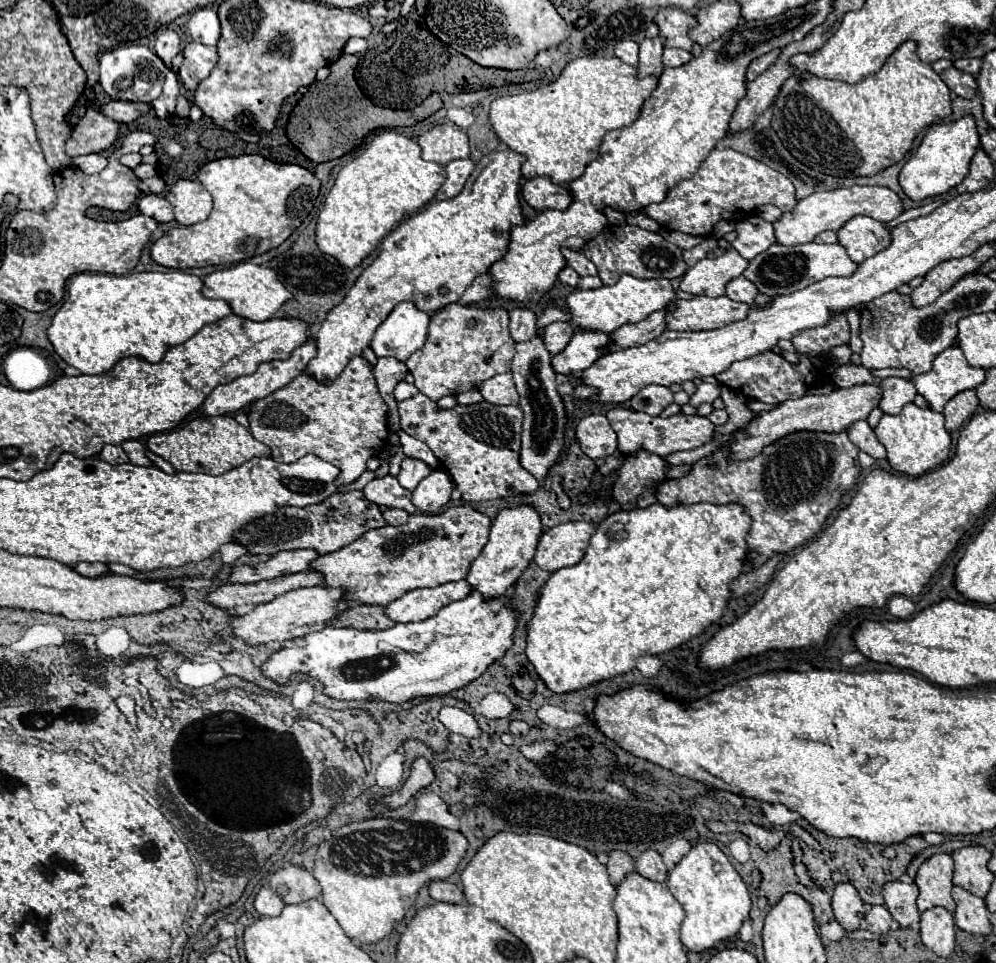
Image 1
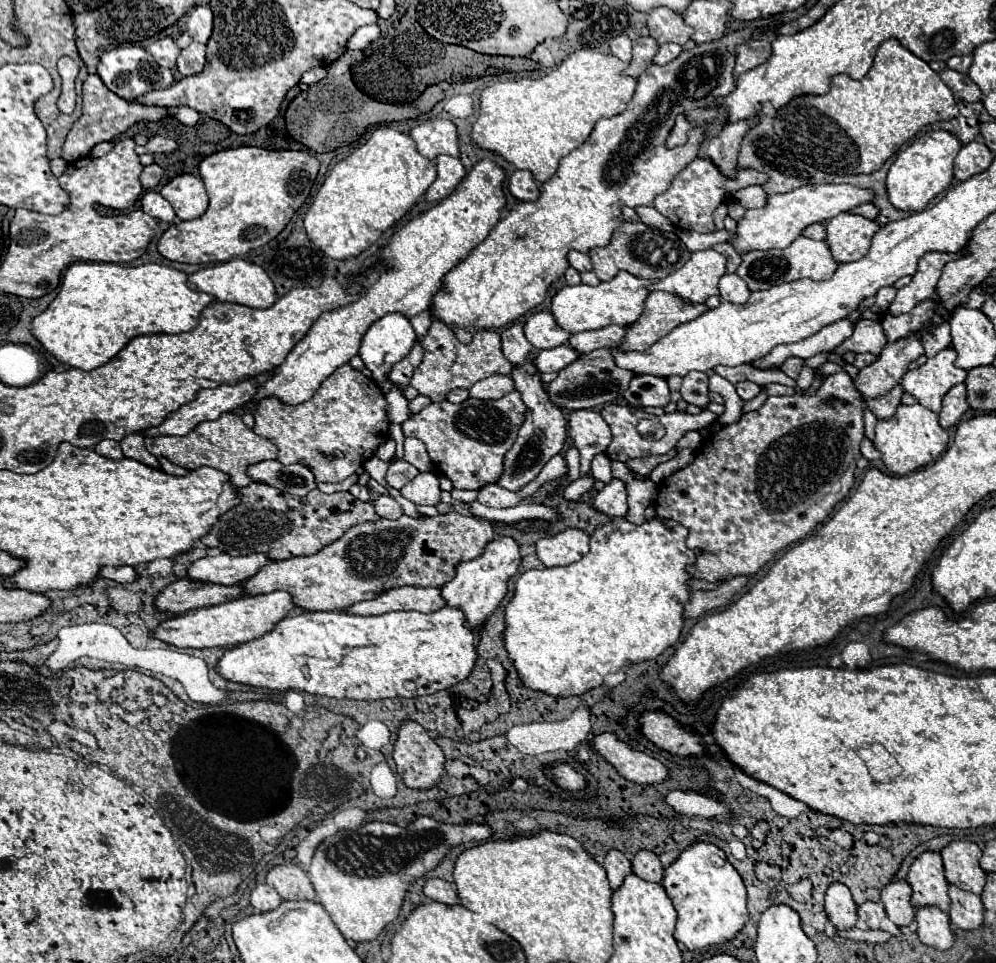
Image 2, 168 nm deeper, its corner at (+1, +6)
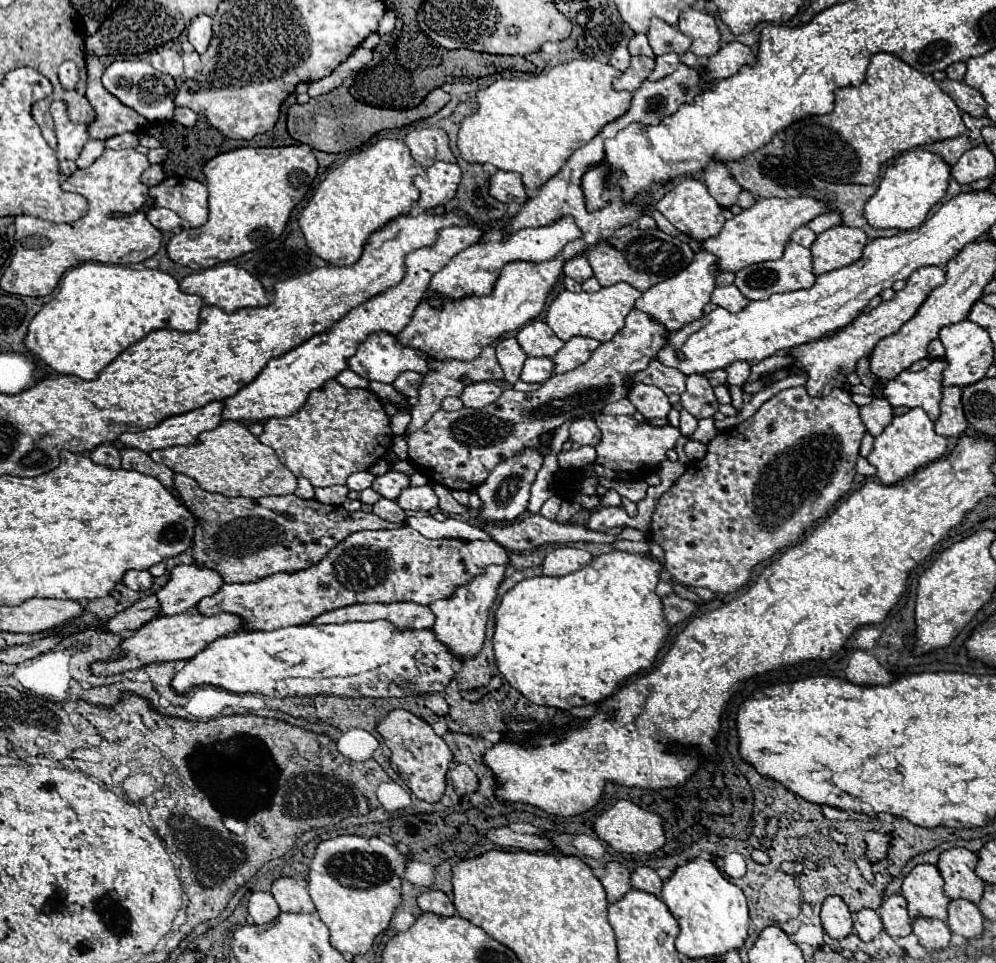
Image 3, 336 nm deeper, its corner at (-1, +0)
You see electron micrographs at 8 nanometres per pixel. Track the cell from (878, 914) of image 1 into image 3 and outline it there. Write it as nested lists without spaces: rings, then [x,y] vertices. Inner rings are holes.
[[[859,910],[855,914],[855,934],[863,940],[863,942],[869,942],[873,940],[879,932],[883,930],[883,924],[881,924],[881,918],[875,910]]]

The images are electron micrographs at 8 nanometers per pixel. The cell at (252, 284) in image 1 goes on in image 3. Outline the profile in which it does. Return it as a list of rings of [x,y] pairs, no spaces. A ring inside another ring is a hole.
[[[219,264],[219,266],[207,268],[207,270],[189,274],[189,276],[185,276],[185,278],[179,282],[179,288],[181,288],[183,292],[187,292],[187,294],[197,294],[197,296],[201,296],[207,306],[217,306],[217,308],[221,308],[223,312],[235,312],[235,310],[249,308],[249,306],[257,308],[257,306],[267,306],[267,304],[269,304],[261,282],[259,282],[255,276],[251,276],[247,270],[237,268],[237,266],[233,266],[233,264]]]

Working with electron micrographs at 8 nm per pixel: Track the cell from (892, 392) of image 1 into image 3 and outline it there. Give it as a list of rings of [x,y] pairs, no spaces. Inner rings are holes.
[[[873,398],[871,404],[859,408],[859,416],[867,428],[867,432],[871,436],[879,436],[879,432],[883,432],[883,428],[893,420],[893,408],[891,404],[887,404],[885,398]]]

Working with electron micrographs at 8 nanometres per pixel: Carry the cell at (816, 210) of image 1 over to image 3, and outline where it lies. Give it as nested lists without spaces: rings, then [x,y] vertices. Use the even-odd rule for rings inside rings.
[[[765,198],[755,202],[753,208],[747,208],[727,220],[717,236],[711,236],[701,242],[701,250],[717,256],[717,272],[737,272],[755,262],[779,260],[779,256],[783,256],[783,248],[791,232],[825,212],[825,202],[819,202],[815,198]]]

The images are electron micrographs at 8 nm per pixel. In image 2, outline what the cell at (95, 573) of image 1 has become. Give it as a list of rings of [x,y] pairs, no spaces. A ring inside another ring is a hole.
[[[103,566],[99,570],[99,576],[103,578],[109,578],[109,580],[115,580],[119,584],[127,584],[127,582],[133,582],[137,578],[135,570],[131,566],[119,566],[119,568],[113,568],[113,566]]]

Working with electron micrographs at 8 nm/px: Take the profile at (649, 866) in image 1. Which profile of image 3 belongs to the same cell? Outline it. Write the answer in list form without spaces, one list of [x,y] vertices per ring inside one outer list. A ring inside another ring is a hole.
[[[641,866],[633,872],[631,876],[631,886],[635,890],[641,890],[641,892],[649,892],[653,896],[659,896],[661,894],[661,878],[657,876],[657,872],[649,866]]]

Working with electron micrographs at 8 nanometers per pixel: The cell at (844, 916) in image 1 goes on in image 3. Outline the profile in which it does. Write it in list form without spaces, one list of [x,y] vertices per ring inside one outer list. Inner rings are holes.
[[[839,896],[825,898],[821,906],[821,924],[825,934],[829,934],[835,940],[843,940],[853,932],[853,920],[847,904]]]

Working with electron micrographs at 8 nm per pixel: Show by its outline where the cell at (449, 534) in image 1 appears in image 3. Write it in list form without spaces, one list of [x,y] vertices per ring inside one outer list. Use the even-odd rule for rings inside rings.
[[[401,526],[395,530],[377,530],[377,532],[355,532],[347,536],[343,542],[339,542],[329,554],[315,566],[307,570],[299,570],[293,574],[273,574],[257,582],[249,584],[223,584],[213,596],[203,598],[197,604],[199,614],[203,616],[215,616],[219,612],[235,614],[243,620],[245,630],[277,630],[285,626],[297,626],[307,624],[315,616],[359,604],[359,602],[415,602],[429,606],[431,602],[439,598],[449,598],[459,586],[469,584],[475,576],[483,574],[489,564],[503,564],[509,566],[509,554],[503,546],[497,542],[469,542],[469,540],[457,540],[457,538],[443,538],[443,540],[429,540],[421,536],[411,526]]]

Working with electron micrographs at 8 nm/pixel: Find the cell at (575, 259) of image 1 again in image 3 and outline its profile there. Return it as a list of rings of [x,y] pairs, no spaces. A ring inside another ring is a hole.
[[[575,256],[575,258],[571,258],[571,260],[567,260],[563,264],[563,274],[577,280],[577,282],[585,282],[587,278],[593,276],[593,270],[591,270],[591,266],[589,266],[589,262],[585,258]]]

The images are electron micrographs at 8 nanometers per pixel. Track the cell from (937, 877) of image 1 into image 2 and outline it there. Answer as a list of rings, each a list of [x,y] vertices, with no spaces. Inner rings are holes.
[[[923,852],[909,868],[907,882],[913,888],[911,904],[921,906],[939,906],[941,910],[949,912],[951,900],[947,894],[947,880],[943,876],[943,860],[939,852]]]

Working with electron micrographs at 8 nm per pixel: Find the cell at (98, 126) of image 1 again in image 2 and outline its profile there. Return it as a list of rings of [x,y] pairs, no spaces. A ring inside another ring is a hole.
[[[89,74],[89,78],[83,82],[83,114],[81,114],[81,118],[73,124],[73,128],[67,134],[61,158],[65,162],[75,162],[75,160],[87,156],[95,144],[113,140],[121,132],[125,132],[131,124],[135,124],[139,120],[153,120],[153,122],[157,122],[163,116],[167,116],[167,108],[141,106],[141,104],[131,104],[131,102],[127,102],[123,98],[117,98],[117,94],[113,94],[101,82],[101,78],[97,78],[97,74]]]

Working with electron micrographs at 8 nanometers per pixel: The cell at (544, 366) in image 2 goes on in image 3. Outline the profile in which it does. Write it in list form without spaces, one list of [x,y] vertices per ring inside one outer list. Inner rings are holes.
[[[527,358],[521,370],[521,380],[529,384],[543,384],[553,374],[551,358]]]

